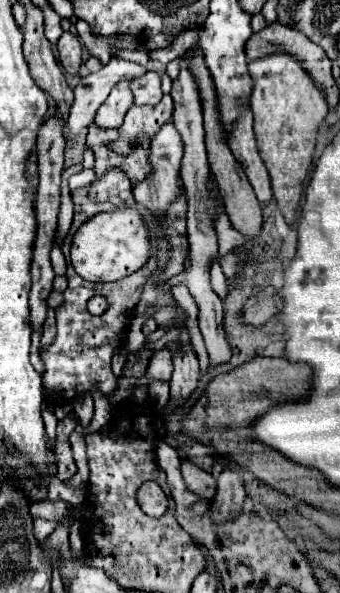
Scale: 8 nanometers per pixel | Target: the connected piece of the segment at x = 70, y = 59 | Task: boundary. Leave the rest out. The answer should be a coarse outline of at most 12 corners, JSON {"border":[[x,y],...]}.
{"border":[[71,32],[57,42],[59,64],[77,76],[81,42]]}

